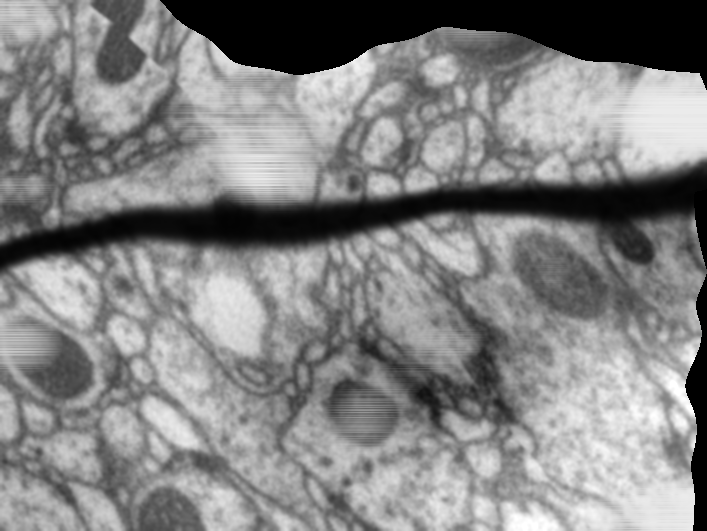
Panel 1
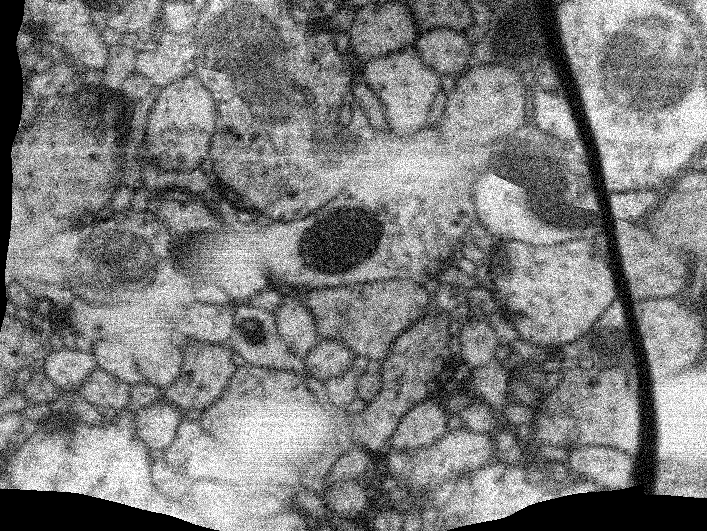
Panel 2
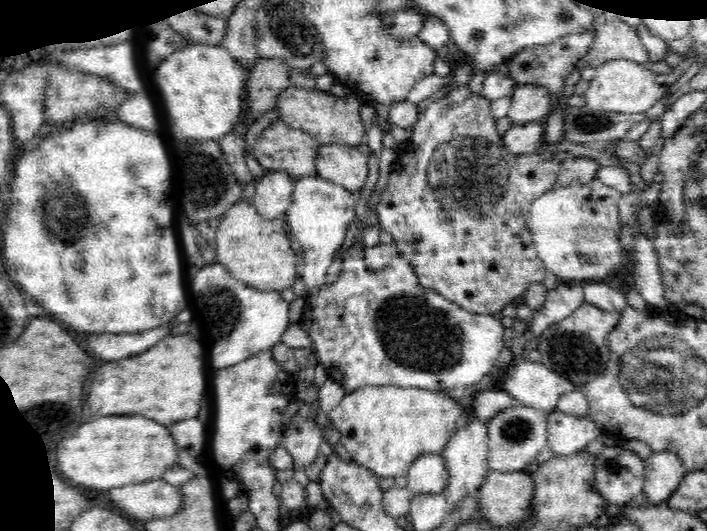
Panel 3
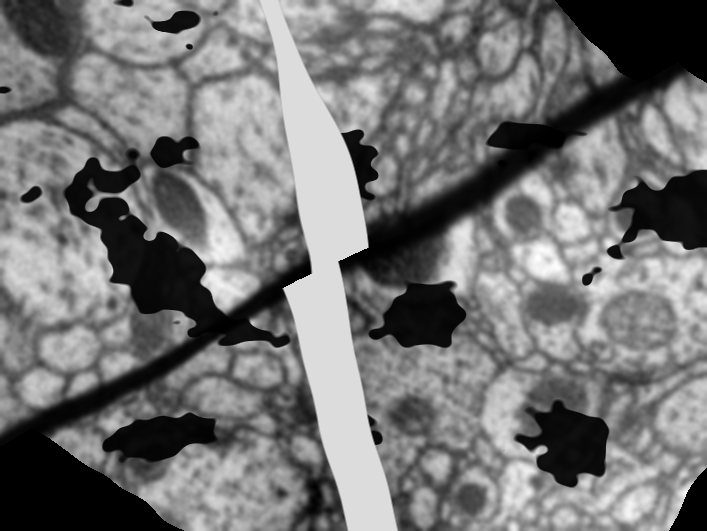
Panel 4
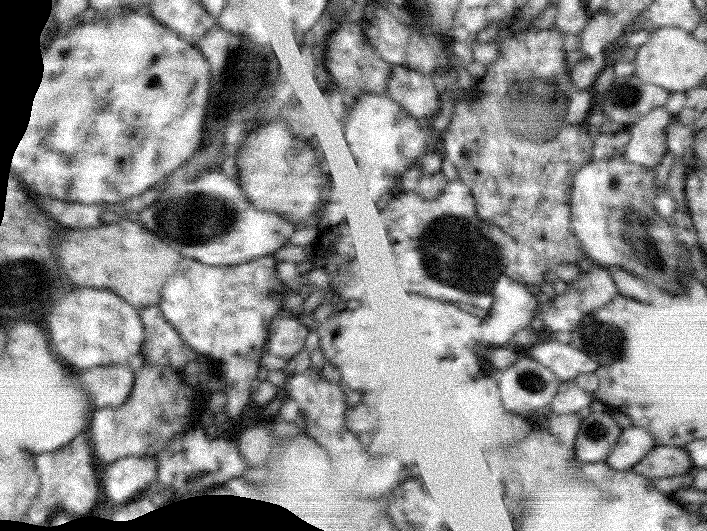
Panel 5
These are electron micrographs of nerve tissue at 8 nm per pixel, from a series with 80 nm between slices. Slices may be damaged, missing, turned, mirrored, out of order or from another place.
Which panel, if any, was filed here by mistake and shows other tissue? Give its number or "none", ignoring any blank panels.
1

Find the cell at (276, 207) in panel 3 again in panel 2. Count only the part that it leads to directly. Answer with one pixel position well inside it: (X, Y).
(445, 50)

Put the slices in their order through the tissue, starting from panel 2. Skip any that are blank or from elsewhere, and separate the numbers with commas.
2, 3, 5, 4

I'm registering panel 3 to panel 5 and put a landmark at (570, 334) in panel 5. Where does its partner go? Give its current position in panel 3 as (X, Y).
(541, 357)

